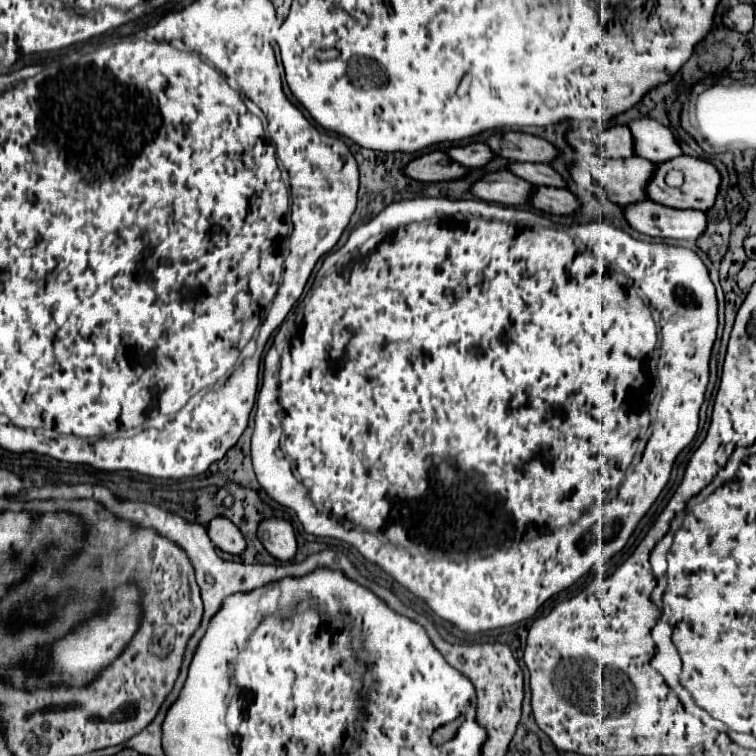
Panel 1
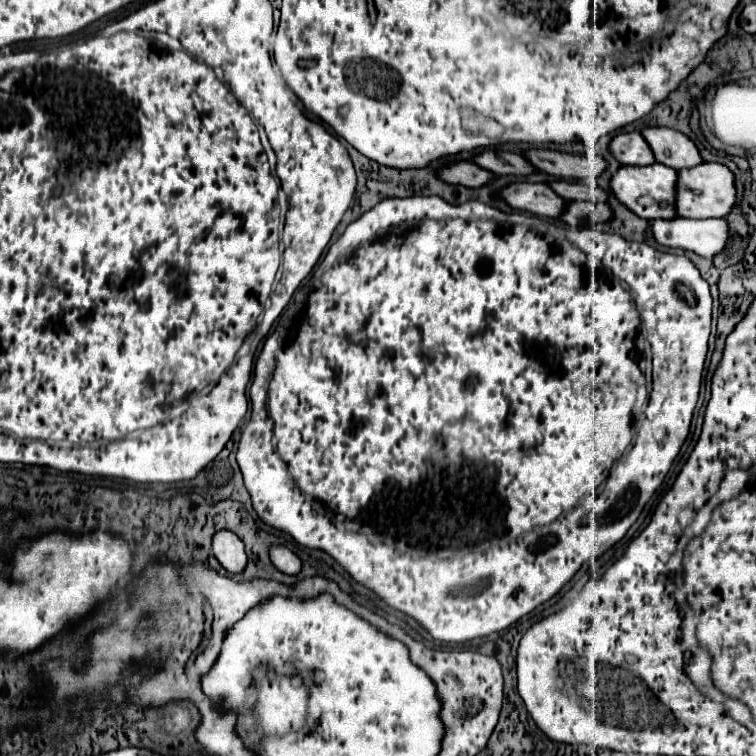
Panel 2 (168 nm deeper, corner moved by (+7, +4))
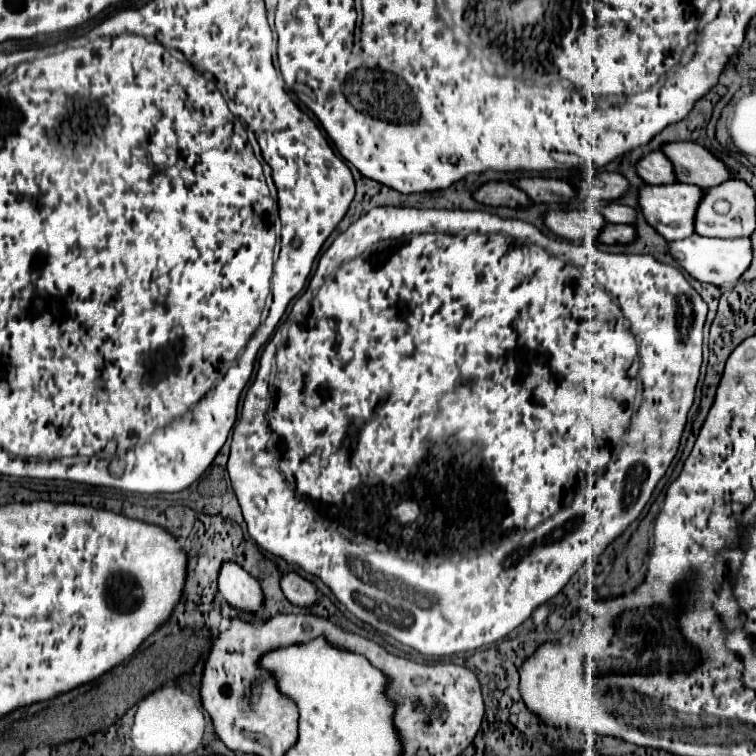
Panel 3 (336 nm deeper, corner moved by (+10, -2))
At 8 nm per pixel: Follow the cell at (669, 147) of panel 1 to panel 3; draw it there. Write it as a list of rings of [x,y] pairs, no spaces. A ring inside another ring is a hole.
[[[678,142],[666,144],[662,150],[672,160],[680,182],[694,184],[700,188],[714,188],[734,178],[730,168],[700,144]]]

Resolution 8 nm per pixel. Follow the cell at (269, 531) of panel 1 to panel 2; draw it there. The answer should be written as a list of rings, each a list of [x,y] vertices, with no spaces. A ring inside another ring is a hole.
[[[271,546],[269,550],[271,562],[275,564],[275,568],[279,568],[285,574],[297,574],[301,570],[301,560],[297,554],[293,554],[289,548],[285,546]]]

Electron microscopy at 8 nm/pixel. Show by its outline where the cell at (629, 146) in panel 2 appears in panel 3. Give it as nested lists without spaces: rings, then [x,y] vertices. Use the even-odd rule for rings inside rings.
[[[652,152],[652,154],[644,156],[636,164],[636,170],[638,170],[640,178],[646,184],[652,184],[652,186],[674,184],[676,182],[676,174],[674,174],[672,162],[668,160],[668,156],[664,152]]]

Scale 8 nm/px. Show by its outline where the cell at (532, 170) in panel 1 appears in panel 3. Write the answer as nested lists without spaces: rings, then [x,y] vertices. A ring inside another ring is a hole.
[[[608,204],[602,208],[602,216],[612,222],[612,224],[630,224],[634,226],[638,220],[638,214],[634,208],[630,206],[622,206],[622,204]]]

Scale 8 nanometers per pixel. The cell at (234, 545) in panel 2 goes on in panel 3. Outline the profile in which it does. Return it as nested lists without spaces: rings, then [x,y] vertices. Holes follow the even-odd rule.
[[[234,562],[222,566],[218,588],[224,602],[240,612],[258,614],[264,606],[264,594],[260,582],[252,578],[244,568],[236,566]]]

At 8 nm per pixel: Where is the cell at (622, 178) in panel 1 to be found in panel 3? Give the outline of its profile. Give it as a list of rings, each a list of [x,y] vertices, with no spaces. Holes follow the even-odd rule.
[[[676,182],[674,186],[644,186],[640,190],[640,206],[642,214],[648,220],[648,224],[660,232],[668,242],[684,240],[694,234],[694,220],[696,220],[696,210],[704,198],[704,190],[692,184],[682,184]]]

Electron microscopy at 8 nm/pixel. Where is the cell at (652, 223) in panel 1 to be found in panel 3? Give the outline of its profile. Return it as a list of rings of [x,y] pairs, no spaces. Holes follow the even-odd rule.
[[[694,234],[684,242],[672,242],[670,252],[674,260],[696,280],[714,284],[720,290],[742,282],[742,274],[750,268],[752,262],[752,242],[750,238],[736,238],[736,240],[718,240],[718,238],[700,238]]]

